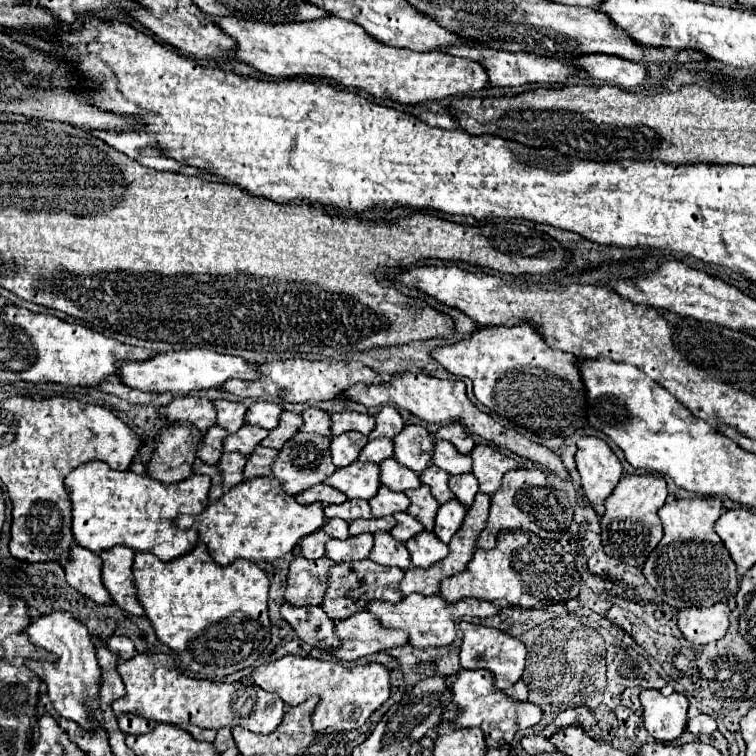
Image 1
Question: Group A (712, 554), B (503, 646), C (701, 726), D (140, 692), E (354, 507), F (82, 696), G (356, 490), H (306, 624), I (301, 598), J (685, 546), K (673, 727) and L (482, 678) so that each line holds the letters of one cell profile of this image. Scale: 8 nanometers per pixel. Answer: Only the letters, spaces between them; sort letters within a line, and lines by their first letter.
A J
B
C
D
E
F
G
H
I
K
L

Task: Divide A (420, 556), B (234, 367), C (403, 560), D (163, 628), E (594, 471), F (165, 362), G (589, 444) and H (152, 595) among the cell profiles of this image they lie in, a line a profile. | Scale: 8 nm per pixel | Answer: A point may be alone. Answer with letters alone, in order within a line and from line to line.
A
B F
C
D H
E G

